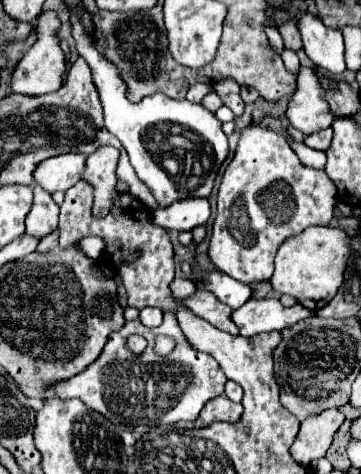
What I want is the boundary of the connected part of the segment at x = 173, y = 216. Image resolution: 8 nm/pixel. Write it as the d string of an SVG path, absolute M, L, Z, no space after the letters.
M181 200L171 204L169 208L151 208L151 222L165 230L193 230L197 226L205 226L211 210L207 200Z

